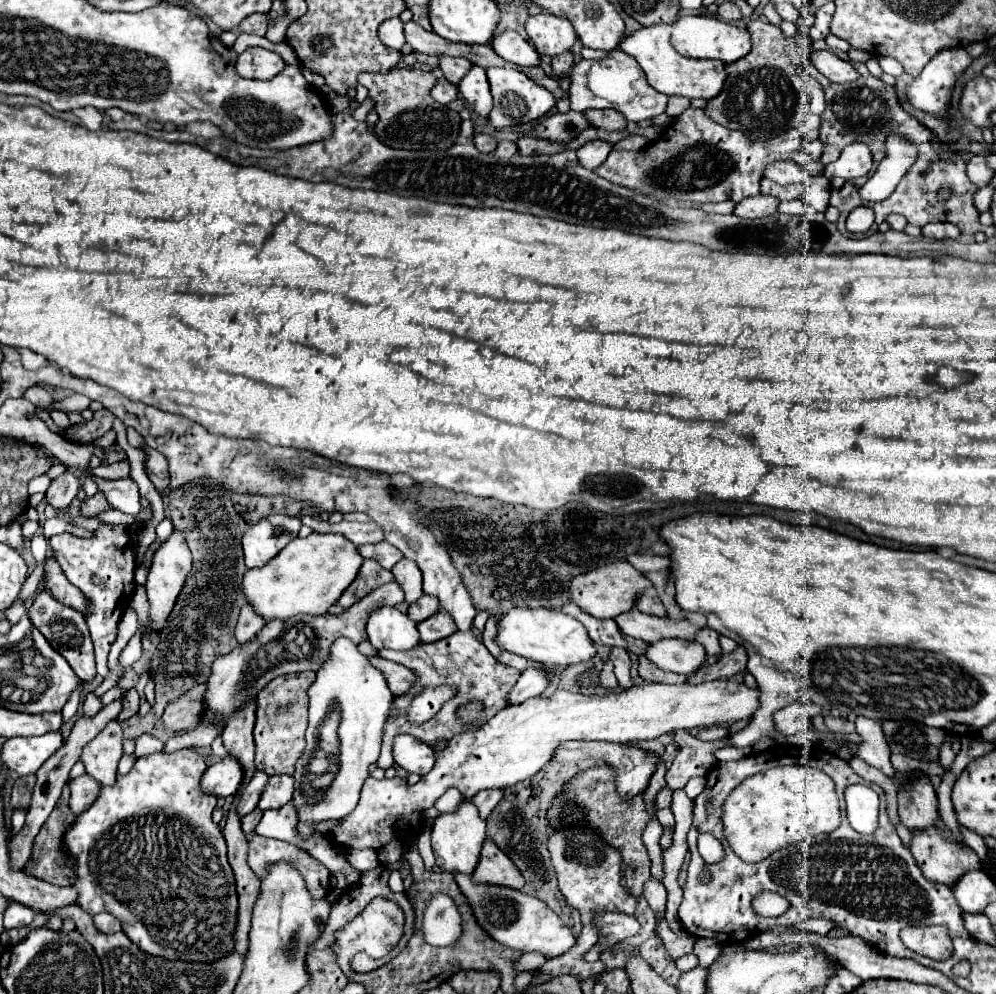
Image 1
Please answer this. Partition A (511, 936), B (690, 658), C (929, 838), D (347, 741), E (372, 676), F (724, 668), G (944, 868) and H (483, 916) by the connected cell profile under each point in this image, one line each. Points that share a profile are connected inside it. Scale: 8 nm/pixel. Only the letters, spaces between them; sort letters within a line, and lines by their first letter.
A H
B
C G
D E
F

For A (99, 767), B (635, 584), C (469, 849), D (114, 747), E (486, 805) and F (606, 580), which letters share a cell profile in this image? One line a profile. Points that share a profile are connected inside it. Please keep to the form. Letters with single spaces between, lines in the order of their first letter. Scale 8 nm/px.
A D
B F
C
E

